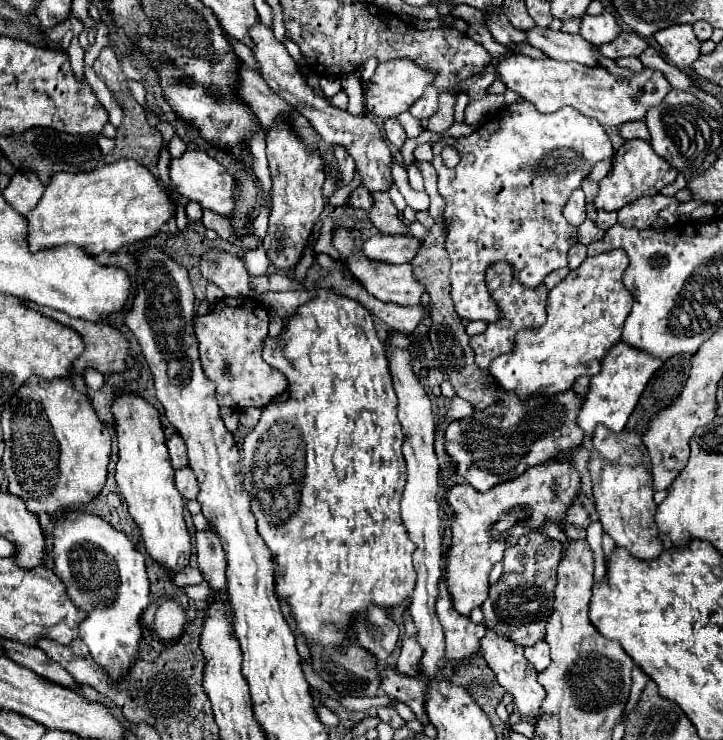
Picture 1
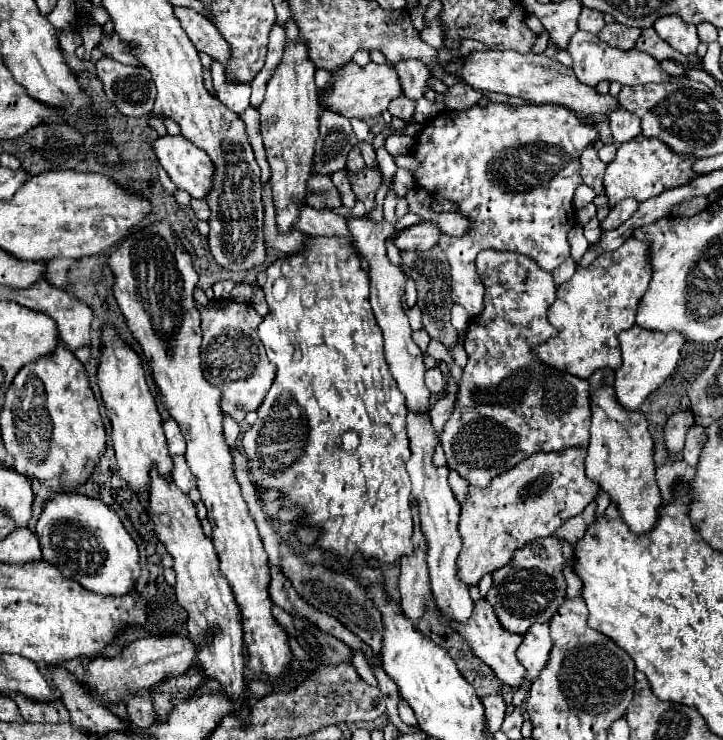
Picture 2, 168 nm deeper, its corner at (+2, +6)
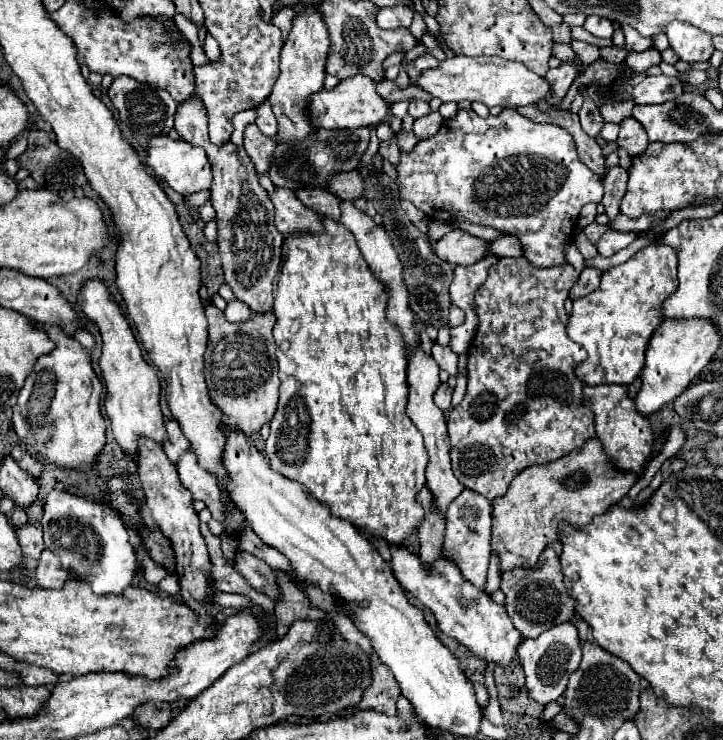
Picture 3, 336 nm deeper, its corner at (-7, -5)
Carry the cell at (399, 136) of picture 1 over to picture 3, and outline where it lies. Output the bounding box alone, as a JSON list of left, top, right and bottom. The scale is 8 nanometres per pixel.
[408,100,430,118]

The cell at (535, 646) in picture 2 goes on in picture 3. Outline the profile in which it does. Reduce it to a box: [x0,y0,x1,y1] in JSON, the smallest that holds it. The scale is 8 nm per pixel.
[518,622,582,704]

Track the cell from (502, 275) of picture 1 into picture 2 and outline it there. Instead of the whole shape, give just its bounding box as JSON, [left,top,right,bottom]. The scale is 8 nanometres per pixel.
[441,249,591,487]

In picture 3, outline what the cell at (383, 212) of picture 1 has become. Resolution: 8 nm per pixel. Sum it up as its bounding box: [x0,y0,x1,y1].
[328,170,364,200]

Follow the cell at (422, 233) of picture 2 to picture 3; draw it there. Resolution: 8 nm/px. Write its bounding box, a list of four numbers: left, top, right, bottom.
[434,228,490,266]

